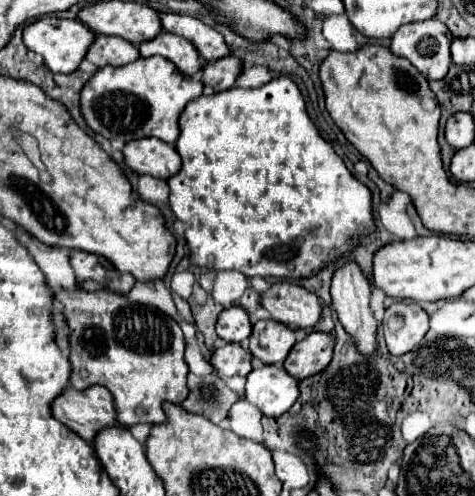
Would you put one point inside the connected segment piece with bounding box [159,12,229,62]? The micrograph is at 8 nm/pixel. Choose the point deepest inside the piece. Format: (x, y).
(207, 40)

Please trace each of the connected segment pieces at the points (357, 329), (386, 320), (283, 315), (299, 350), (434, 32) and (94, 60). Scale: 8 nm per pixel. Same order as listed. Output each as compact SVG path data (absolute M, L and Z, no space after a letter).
M345 262L335 274L331 284L331 296L333 296L333 310L337 312L341 324L345 330L353 336L359 352L373 354L375 352L375 334L377 334L377 320L369 308L369 296L371 296L371 284L361 274L359 266L355 262Z
M397 300L387 306L383 316L383 334L391 354L411 352L429 330L429 314L409 300Z
M279 280L261 294L261 306L273 320L289 326L309 328L321 318L321 302L303 286Z
M311 332L305 340L297 342L287 360L285 370L293 374L293 378L303 380L313 374L319 374L331 362L331 354L335 348L335 338L327 332Z
M425 20L425 22L413 22L413 24L407 24L407 26L401 26L393 34L389 50L395 56L407 58L419 72L423 72L425 78L439 80L439 78L447 76L447 70L451 66L451 52L449 52L451 40L453 40L451 32L449 32L449 28L443 22L439 22L439 20Z
M97 36L87 52L87 60L97 68L103 66L125 66L139 58L139 50L131 42L117 36Z

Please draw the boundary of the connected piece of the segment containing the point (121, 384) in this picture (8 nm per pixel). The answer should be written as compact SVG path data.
M73 290L73 292L57 292L55 300L63 304L63 314L67 316L71 328L71 386L77 390L85 390L89 386L105 386L115 398L117 420L123 426L133 426L139 422L147 424L163 424L167 420L163 412L163 402L181 404L189 390L187 390L187 364L183 360L185 342L183 332L175 320L165 316L159 308L145 306L131 302L127 296L115 294L111 290Z

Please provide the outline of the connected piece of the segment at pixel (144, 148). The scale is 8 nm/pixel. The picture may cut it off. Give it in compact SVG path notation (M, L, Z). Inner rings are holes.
M159 138L133 140L123 148L125 164L137 174L149 174L161 180L169 180L181 170L181 158L173 144Z

